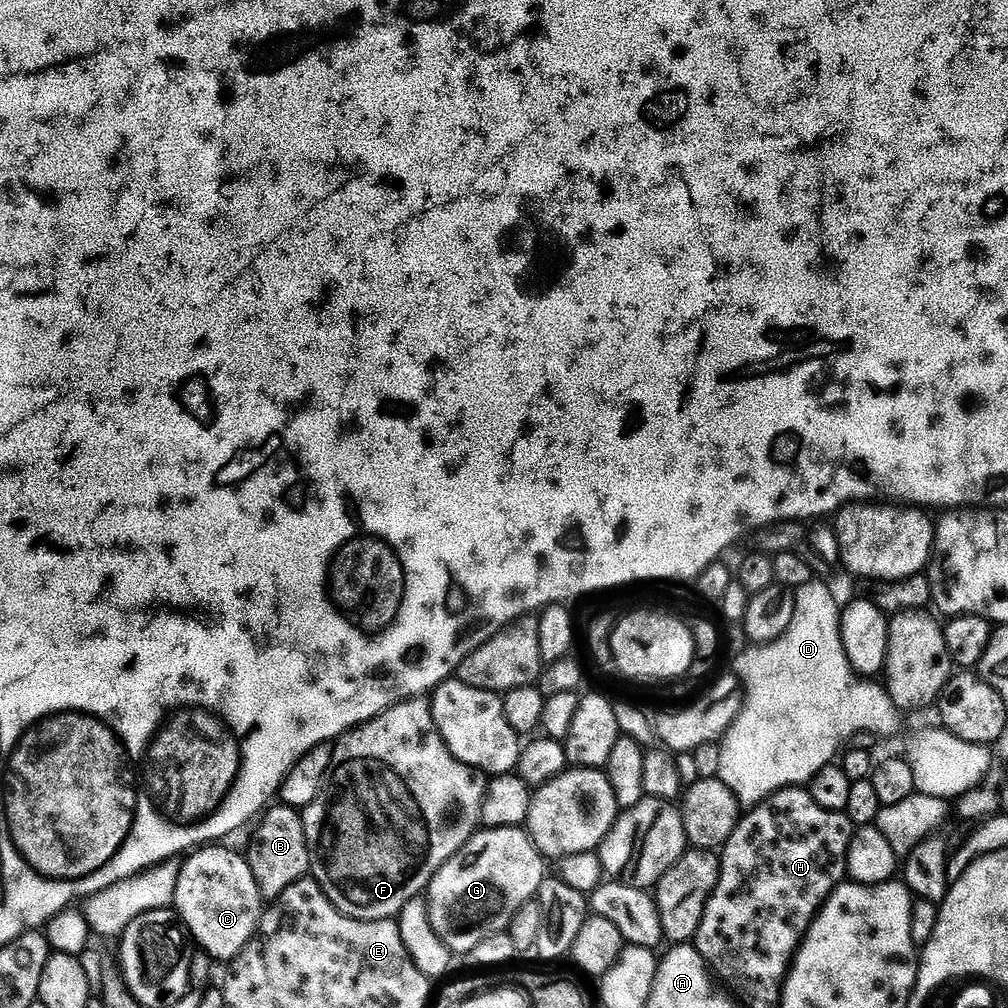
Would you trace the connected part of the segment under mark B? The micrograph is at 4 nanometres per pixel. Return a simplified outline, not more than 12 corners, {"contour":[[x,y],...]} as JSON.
{"contour":[[269,807],[246,849],[260,893],[287,893],[314,855],[303,815]]}

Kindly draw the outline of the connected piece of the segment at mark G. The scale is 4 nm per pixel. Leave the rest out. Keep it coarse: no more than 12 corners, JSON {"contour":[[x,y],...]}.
{"contour":[[523,827],[464,841],[426,889],[454,954],[511,929],[543,889]]}

